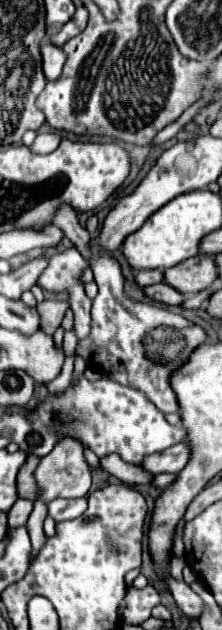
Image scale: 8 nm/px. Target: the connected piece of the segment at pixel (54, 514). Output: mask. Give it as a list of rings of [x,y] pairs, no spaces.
[[[78,498],[78,500],[54,500],[48,504],[48,516],[54,522],[64,522],[64,520],[74,520],[78,516],[82,516],[82,512],[86,510],[86,498]]]

